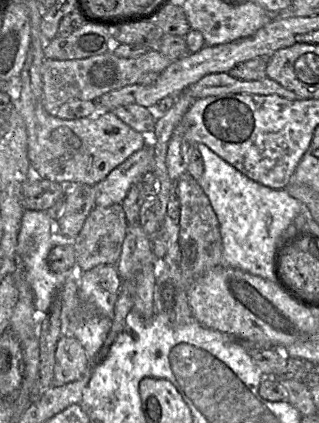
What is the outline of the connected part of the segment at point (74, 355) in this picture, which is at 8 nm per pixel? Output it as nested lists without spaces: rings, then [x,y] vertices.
[[[62,336],[55,353],[53,386],[63,386],[80,380],[88,366],[88,356],[73,336]]]

